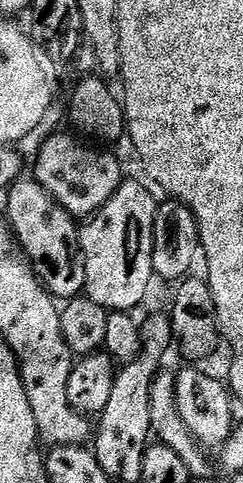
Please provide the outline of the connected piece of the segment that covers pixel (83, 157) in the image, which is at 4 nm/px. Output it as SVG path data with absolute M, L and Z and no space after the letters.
M57 132L50 135L46 144L36 153L34 159L36 174L34 181L66 212L70 212L77 220L87 219L89 216L101 210L119 190L122 181L120 175L120 162L112 154L104 150L95 150L68 134Z

